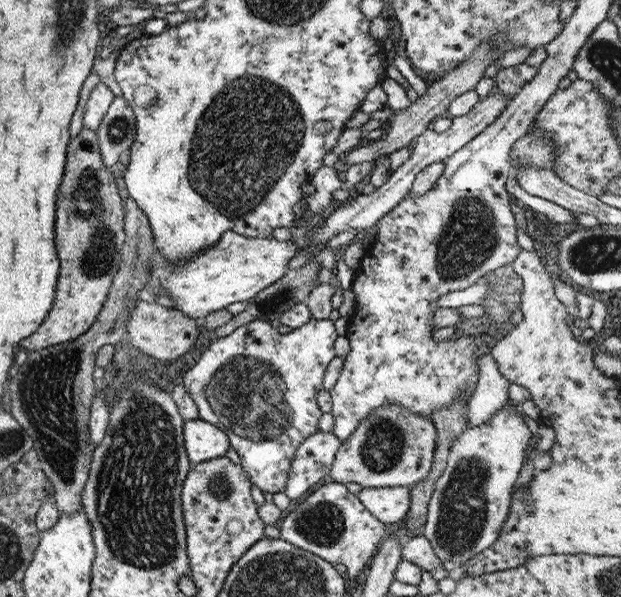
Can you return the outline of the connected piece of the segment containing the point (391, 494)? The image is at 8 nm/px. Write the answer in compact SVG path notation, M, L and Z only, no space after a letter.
M411 487L363 488L357 496L370 514L387 526L407 518Z

